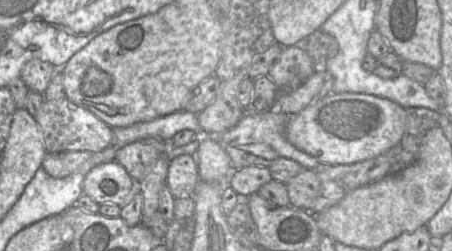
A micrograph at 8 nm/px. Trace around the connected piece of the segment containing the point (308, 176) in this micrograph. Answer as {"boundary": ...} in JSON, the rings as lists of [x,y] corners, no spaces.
{"boundary":[[[303,169],[286,183],[290,205],[311,211],[314,199],[319,195],[321,183],[314,170]]]}

